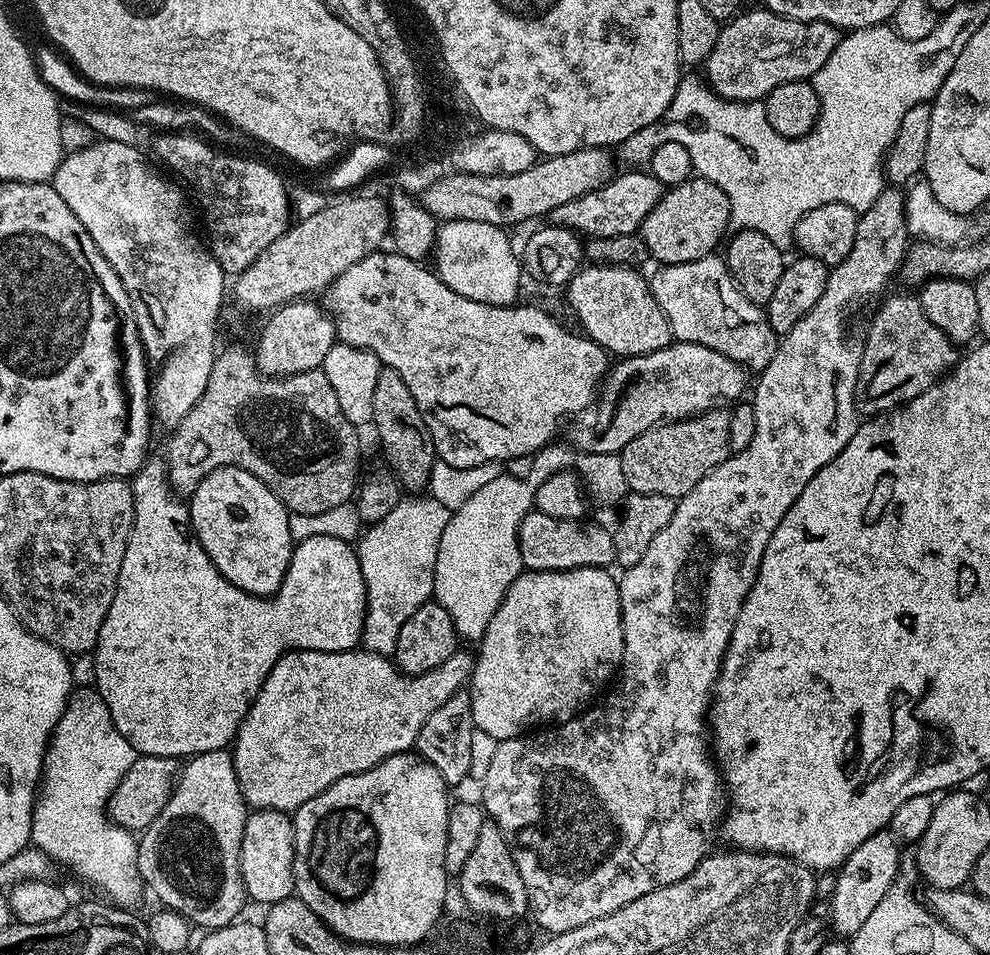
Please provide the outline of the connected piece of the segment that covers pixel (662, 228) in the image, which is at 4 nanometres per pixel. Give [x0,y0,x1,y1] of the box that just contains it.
[638,175,731,265]

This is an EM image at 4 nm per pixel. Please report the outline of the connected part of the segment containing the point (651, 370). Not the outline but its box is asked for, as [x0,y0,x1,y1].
[567,342,750,454]

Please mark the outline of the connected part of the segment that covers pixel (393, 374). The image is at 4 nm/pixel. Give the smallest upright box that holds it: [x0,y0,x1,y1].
[371,367,437,494]

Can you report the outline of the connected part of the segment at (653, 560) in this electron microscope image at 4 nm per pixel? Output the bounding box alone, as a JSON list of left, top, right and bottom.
[479,186,910,934]

